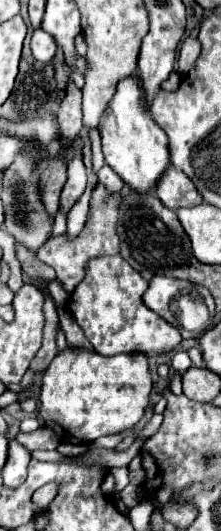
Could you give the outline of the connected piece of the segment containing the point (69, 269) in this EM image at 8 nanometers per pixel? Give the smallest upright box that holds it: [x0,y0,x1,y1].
[38,186,120,294]

